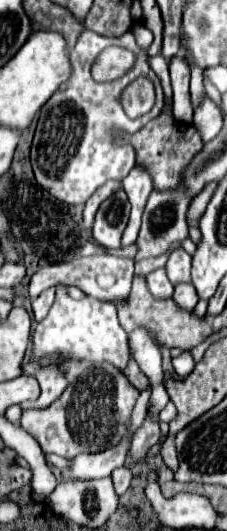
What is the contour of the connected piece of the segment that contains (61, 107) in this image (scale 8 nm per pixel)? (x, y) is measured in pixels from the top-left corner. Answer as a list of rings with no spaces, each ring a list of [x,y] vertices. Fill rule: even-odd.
[[[86,30],[84,36],[78,38],[74,50],[70,52],[70,60],[74,66],[70,80],[64,82],[58,88],[58,92],[52,94],[52,98],[42,106],[38,114],[38,126],[32,142],[30,162],[38,184],[46,188],[54,198],[66,204],[84,204],[96,192],[98,186],[102,186],[108,180],[122,180],[134,168],[134,148],[130,144],[114,146],[110,138],[110,130],[120,128],[126,130],[128,134],[134,134],[146,122],[154,120],[162,112],[162,86],[160,86],[160,78],[148,64],[148,52],[138,46],[132,32],[126,32],[124,36],[118,38],[106,38]],[[108,46],[122,46],[132,50],[136,54],[136,64],[120,80],[96,82],[90,70],[96,58],[100,56],[100,52]],[[138,76],[148,76],[154,82],[156,104],[148,114],[132,120],[118,104],[118,96]]]

